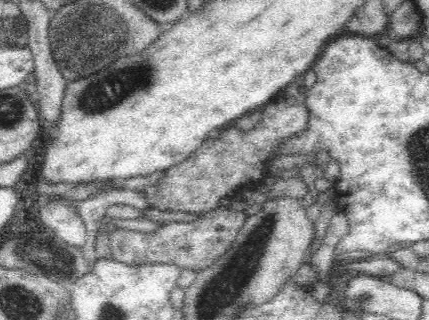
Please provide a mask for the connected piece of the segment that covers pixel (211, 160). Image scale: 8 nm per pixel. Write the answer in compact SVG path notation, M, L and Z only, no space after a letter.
M297 84L287 86L277 100L263 106L263 122L251 130L241 130L235 124L221 130L217 140L207 138L199 150L195 150L185 162L167 170L167 176L143 190L151 210L157 208L201 214L223 206L223 200L231 200L237 192L257 188L269 176L269 162L275 156L287 156L285 144L303 136L309 130L307 92Z

